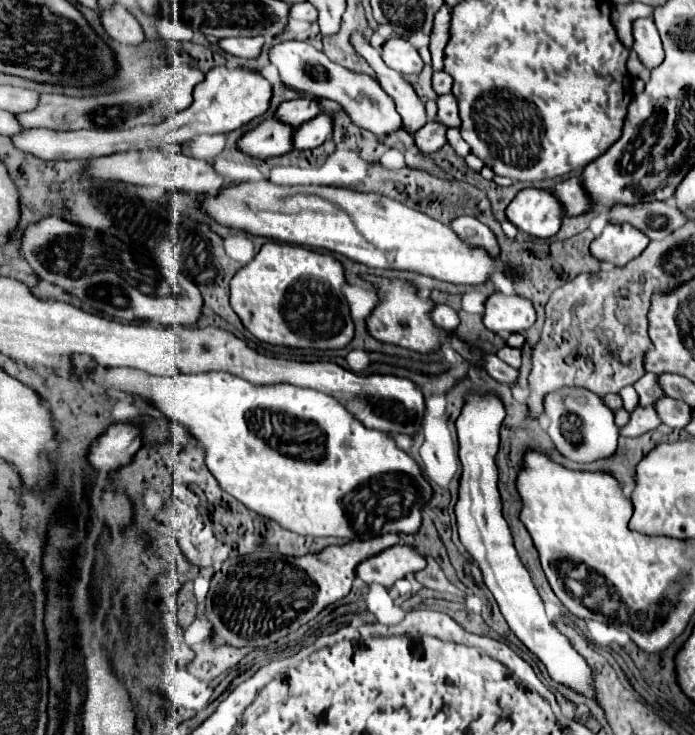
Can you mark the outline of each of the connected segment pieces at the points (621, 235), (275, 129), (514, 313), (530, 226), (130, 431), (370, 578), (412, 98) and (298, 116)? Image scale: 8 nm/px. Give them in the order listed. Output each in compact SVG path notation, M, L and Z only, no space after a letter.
M606 224L600 238L590 244L590 252L602 262L624 266L640 256L648 244L648 236L638 228L632 228L632 224Z
M264 120L256 128L248 130L236 140L238 150L252 158L272 158L292 150L292 132L294 128L278 122L278 120Z
M494 292L486 300L484 326L492 332L526 332L536 322L536 310L528 298Z
M526 188L508 204L506 218L522 232L534 238L552 238L560 230L560 202L536 188Z
M112 424L90 446L88 462L98 472L114 472L134 458L140 450L140 430L132 424Z
M392 546L370 560L364 560L356 568L356 576L366 584L382 584L390 588L396 580L404 578L406 574L414 574L426 566L424 556L410 546Z
M360 34L352 36L352 44L370 62L370 66L376 72L376 78L380 80L380 86L392 96L396 110L400 112L400 116L404 120L404 130L408 134L414 134L416 130L420 130L426 124L426 112L424 112L424 104L418 98L418 94L414 92L412 84L408 84L408 80L400 72L388 68L382 62L378 50L374 50L368 44L368 40L362 38Z
M296 98L296 100L288 100L288 102L282 102L274 116L278 120L288 120L288 124L296 124L296 128L300 124L304 124L306 120L314 118L320 114L320 106L314 102L314 100L308 100L308 98Z

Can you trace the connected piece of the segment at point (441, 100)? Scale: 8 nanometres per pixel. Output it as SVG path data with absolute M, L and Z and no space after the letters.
M452 94L438 96L436 104L438 104L436 120L440 120L440 124L444 124L444 126L448 126L448 128L458 128L458 126L460 126L460 118L458 118L458 110L456 110L456 100L454 100L454 96L452 96Z

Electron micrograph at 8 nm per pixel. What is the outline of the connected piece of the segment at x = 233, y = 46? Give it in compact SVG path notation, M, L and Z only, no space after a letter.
M256 36L256 38L222 38L222 40L218 40L218 46L232 56L254 60L262 52L264 38L262 36Z

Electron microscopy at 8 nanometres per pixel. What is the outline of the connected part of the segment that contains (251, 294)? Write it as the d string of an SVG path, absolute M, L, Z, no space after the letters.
M268 240L260 252L254 256L252 262L248 262L246 266L242 266L238 270L238 274L232 278L230 282L230 290L232 290L232 296L230 296L230 304L234 308L234 312L240 316L242 324L246 326L246 330L250 330L258 340L264 340L264 342L270 342L270 344L280 344L280 346L290 346L290 348L316 348L316 350L340 350L344 346L348 346L354 338L354 322L350 318L350 306L342 294L342 286L346 284L346 274L344 274L344 266L340 260L336 260L334 256L330 254L320 254L320 252L314 252L310 248L304 248L304 246L294 246L294 244L286 244L286 242L276 242L276 240Z

